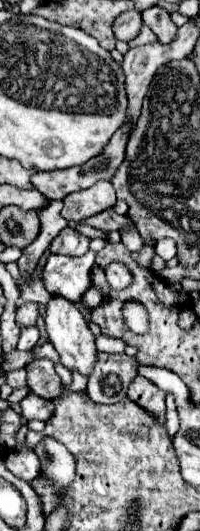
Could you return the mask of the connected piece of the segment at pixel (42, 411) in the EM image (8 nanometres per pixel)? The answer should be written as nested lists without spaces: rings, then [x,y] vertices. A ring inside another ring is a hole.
[[[28,394],[22,402],[22,418],[26,420],[42,420],[46,422],[54,414],[54,404],[50,400],[42,400],[36,394]]]

